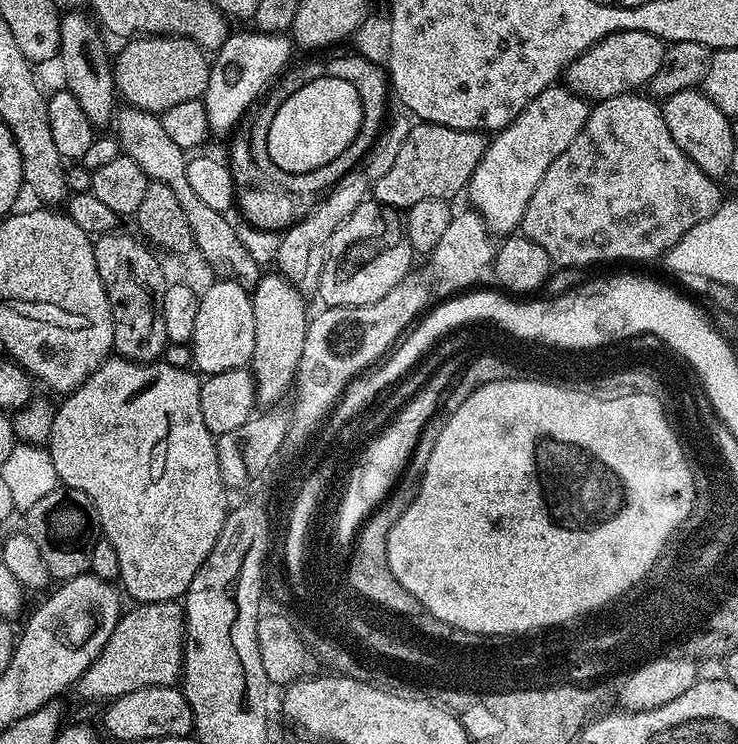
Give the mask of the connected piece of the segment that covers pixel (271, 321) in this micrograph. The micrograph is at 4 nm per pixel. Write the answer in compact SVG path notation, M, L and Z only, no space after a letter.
M279 271L261 275L256 287L251 289L254 306L254 354L250 371L256 388L256 400L264 406L276 406L280 395L289 391L296 378L302 358L302 346L306 346L306 330L310 311L304 305L305 293L299 292Z

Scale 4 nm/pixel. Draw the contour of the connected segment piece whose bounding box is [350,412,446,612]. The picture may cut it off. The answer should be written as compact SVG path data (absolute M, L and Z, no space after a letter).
M438 413L426 422L414 450L410 454L408 464L400 479L396 482L396 487L389 492L387 498L381 502L370 515L364 519L364 525L355 533L356 545L351 545L351 554L355 557L355 564L352 568L352 580L355 580L357 588L365 592L368 596L378 600L381 604L387 604L389 607L400 608L401 611L412 612L414 610L414 601L409 591L398 581L392 580L388 575L388 567L384 563L384 557L388 555L388 539L390 530L394 522L402 514L406 514L406 506L418 498L418 490L422 482L422 476L426 474L426 462L430 462L430 454L434 451L434 445L438 443L438 434L442 434L442 429L446 427L446 422L440 418Z

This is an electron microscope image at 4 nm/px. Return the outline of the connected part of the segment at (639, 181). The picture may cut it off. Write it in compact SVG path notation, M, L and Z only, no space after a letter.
M644 94L611 96L593 103L586 122L574 138L574 142L570 142L570 146L566 146L566 150L562 150L562 154L558 154L558 158L554 158L554 162L550 162L550 170L546 170L546 174L542 174L542 182L538 182L538 190L534 190L534 198L530 198L530 202L526 206L526 214L522 218L519 231L526 238L530 238L530 242L538 242L538 246L542 246L542 250L546 250L546 254L550 254L553 265L561 268L584 268L589 266L588 264L598 263L599 260L656 260L659 256L661 259L678 243L682 234L694 230L694 226L698 226L698 222L710 218L710 214L714 214L714 210L718 210L718 206L722 203L720 188L716 185L719 183L702 170L698 170L698 166L694 166L694 162L690 162L690 158L686 158L686 154L682 154L682 150L678 150L678 142L674 142L674 138L666 126L663 107L655 99L649 98L647 95L645 95L646 97L640 95Z

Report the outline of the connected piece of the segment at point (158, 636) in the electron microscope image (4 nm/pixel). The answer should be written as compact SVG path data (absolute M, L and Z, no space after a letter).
M167 600L166 602L154 602L153 604L136 604L132 606L132 609L125 611L121 615L120 620L116 623L116 629L111 638L106 642L106 646L102 650L102 654L98 654L96 661L87 668L82 674L82 678L76 681L74 685L74 692L77 692L84 700L104 700L103 702L111 702L119 698L119 696L125 696L130 694L134 690L142 690L143 688L149 688L150 686L172 686L181 679L182 669L184 667L184 610L183 607L177 601Z

